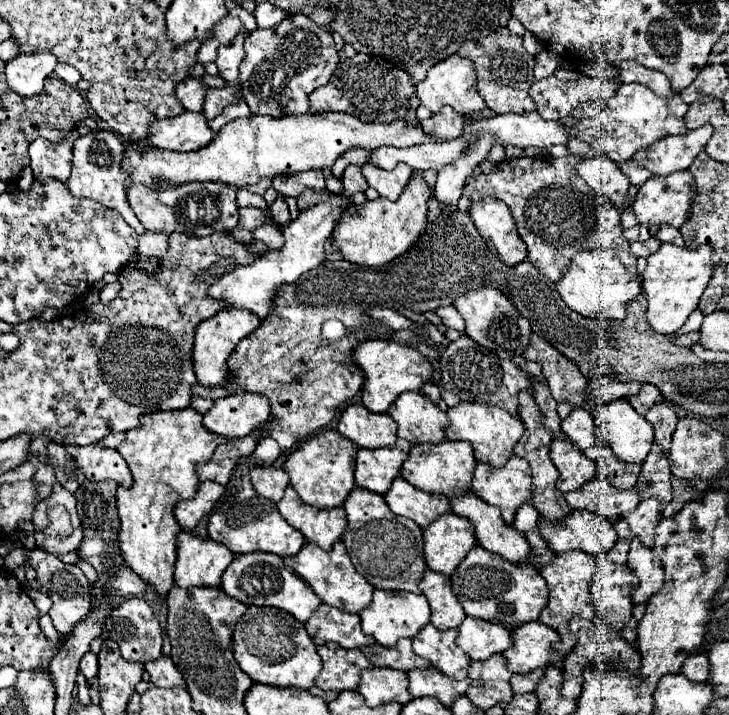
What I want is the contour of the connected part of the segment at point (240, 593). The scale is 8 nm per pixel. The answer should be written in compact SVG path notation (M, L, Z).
M251 552L235 556L235 560L223 572L221 590L247 606L255 604L255 606L273 606L285 610L291 616L295 616L299 622L307 622L321 604L315 592L311 592L311 588L299 576L295 576L295 572L285 568L283 558L267 552Z

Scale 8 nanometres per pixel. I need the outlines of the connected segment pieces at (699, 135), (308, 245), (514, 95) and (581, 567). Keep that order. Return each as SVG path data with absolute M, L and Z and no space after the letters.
M705 124L683 136L667 136L651 144L651 148L643 148L643 152L637 152L633 160L647 168L651 174L667 176L671 172L689 168L689 164L709 142L711 134L713 134L711 124Z
M331 194L329 200L323 204L315 204L315 208L303 210L301 216L295 222L289 222L283 230L285 246L277 252L265 252L261 258L257 258L249 266L239 266L225 274L217 284L211 286L209 296L223 300L225 306L235 308L247 308L255 312L259 318L265 318L267 312L273 308L273 300L279 292L279 288L287 282L295 282L301 274L317 268L325 260L325 240L333 234L337 224L341 222L343 214L353 206L351 196L343 194Z
M499 28L497 32L471 40L463 44L457 52L463 58L469 58L475 62L477 68L477 92L485 100L485 104L495 112L495 114L529 114L535 110L535 102L529 96L529 86L533 84L533 66L535 60L533 56L523 48L521 36L511 34L507 28Z
M573 550L567 554L557 554L553 562L549 562L547 566L541 568L541 576L547 582L549 588L549 602L543 608L539 620L543 624L547 624L549 628L553 628L559 634L559 646L553 648L555 652L559 652L563 658L567 656L567 652L571 652L571 648L575 646L577 638L567 630L571 616L579 614L583 618L593 618L593 606L591 606L590 586L592 577L595 572L594 557L581 552L581 550Z

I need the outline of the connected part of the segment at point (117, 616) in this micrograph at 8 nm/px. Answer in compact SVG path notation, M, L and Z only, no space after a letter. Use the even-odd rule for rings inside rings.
M127 598L119 608L115 608L107 620L105 630L109 632L111 640L115 640L121 648L121 656L127 662L151 662L161 656L161 644L163 644L163 628L159 626L153 610L145 600L139 598Z

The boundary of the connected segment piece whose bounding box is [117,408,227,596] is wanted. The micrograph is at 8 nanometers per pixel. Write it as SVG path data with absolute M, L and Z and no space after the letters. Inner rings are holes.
M185 408L141 416L141 426L129 430L127 438L117 448L133 474L131 488L117 488L117 510L121 520L117 542L125 564L159 596L167 596L175 584L175 534L181 528L175 520L173 508L179 500L191 500L195 496L199 488L195 468L211 460L215 448L223 442L227 442L225 436L215 436L203 428L201 412Z

